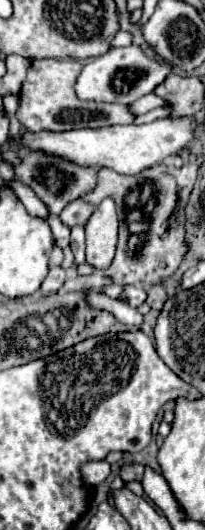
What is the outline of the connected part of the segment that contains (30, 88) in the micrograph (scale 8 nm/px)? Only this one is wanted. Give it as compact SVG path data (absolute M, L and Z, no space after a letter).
M44 58L32 60L28 68L28 76L20 90L20 106L16 110L18 122L32 130L76 130L76 128L104 128L112 124L132 124L134 114L130 114L128 106L124 104L104 104L104 102L82 102L74 94L74 82L82 72L82 62L74 58Z

